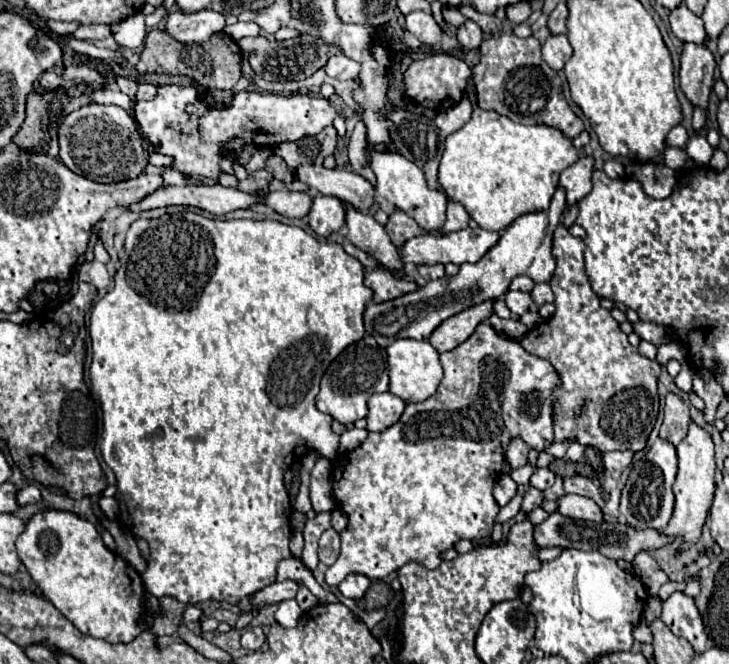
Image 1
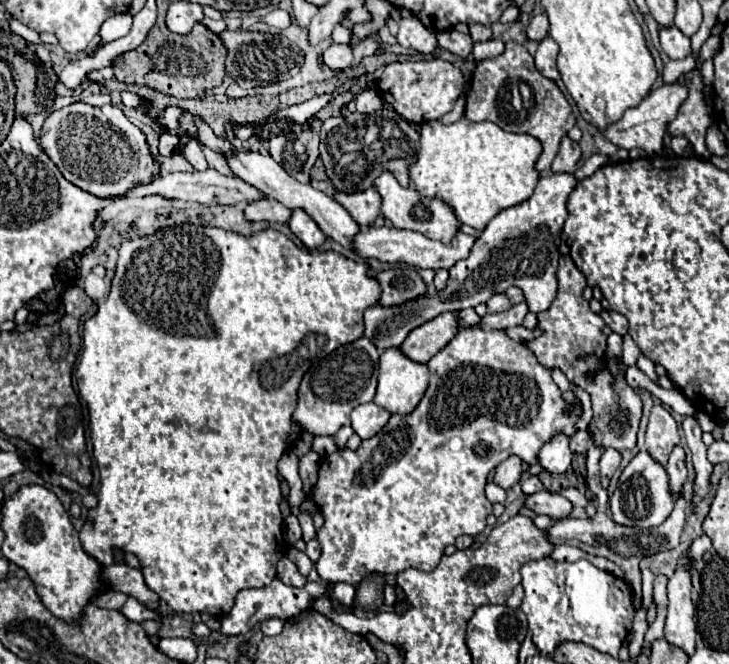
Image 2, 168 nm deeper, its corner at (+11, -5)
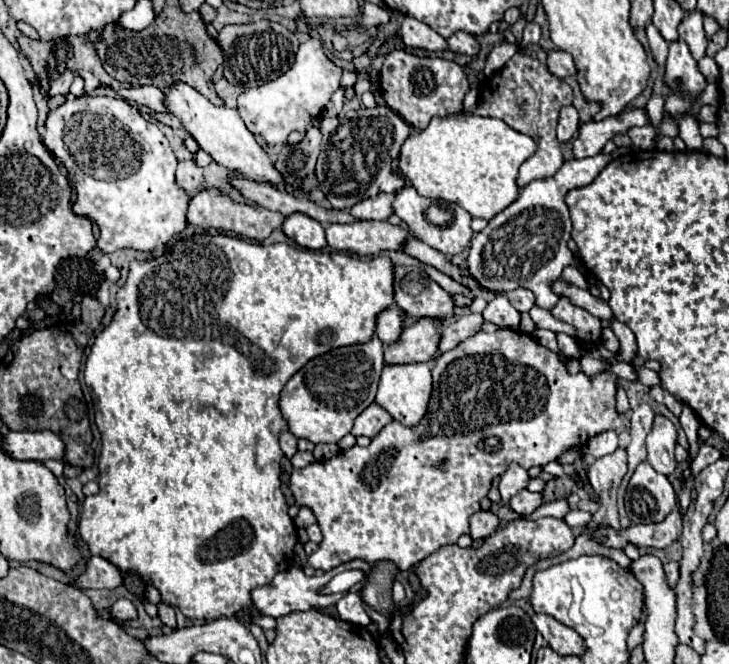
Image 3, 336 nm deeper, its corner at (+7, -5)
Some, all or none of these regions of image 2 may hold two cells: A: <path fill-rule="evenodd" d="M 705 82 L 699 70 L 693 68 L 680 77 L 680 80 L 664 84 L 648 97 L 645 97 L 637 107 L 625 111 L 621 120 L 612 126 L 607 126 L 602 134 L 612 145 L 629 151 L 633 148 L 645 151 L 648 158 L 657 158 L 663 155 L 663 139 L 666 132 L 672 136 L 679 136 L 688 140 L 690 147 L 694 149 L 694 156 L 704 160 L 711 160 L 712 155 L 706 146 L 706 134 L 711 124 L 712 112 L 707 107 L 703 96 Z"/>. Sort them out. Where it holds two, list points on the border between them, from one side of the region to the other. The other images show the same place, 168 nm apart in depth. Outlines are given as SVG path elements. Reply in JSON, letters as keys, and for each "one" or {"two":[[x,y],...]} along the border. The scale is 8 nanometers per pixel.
{"A":{"two":[[680,80],[686,82],[688,95],[674,119],[666,127],[668,131]]}}

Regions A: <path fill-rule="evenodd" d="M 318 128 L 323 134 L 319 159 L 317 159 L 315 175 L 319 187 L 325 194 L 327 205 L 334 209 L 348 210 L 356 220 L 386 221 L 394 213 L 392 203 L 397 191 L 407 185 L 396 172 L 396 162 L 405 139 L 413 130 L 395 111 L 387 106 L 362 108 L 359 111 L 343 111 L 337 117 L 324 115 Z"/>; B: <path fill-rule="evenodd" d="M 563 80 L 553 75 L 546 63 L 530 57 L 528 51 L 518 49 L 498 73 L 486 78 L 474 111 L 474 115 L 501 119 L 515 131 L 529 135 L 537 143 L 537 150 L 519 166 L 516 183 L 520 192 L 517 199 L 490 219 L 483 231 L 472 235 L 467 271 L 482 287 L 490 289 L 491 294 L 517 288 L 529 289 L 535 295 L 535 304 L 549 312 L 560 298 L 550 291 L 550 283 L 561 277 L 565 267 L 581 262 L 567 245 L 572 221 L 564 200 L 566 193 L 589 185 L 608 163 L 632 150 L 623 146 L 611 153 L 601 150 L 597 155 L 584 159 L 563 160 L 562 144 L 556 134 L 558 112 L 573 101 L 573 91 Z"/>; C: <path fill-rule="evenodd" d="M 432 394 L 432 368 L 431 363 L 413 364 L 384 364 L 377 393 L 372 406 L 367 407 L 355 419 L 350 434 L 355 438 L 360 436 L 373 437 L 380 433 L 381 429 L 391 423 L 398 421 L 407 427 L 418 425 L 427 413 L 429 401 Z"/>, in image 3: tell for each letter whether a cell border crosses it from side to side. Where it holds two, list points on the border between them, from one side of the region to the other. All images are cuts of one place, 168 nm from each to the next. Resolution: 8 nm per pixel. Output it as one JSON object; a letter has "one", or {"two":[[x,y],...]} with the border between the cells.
{"A":{"two":[[395,194],[392,192],[379,192],[357,202],[348,210]]},"B":{"two":[[564,161],[550,176],[532,180],[519,189]]},"C":{"two":[[373,402],[383,408],[394,419]]}}

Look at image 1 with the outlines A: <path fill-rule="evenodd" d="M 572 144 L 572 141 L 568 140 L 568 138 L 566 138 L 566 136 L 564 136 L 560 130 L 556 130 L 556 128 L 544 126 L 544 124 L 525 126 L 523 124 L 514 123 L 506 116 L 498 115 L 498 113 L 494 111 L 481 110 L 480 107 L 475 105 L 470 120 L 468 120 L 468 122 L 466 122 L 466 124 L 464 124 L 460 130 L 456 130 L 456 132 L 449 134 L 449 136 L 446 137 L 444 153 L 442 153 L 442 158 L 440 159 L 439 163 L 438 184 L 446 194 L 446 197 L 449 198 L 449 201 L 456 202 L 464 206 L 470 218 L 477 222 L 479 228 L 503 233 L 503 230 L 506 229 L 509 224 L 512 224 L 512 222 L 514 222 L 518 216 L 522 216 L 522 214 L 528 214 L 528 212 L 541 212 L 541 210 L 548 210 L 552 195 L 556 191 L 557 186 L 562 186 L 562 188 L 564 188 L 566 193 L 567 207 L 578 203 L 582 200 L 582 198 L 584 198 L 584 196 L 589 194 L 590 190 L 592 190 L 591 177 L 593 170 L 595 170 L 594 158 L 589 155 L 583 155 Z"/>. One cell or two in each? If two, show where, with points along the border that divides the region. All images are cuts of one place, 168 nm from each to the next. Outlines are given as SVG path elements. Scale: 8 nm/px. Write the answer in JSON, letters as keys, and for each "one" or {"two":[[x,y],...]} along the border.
{"A":{"two":[[581,153],[559,174],[559,185]]}}

